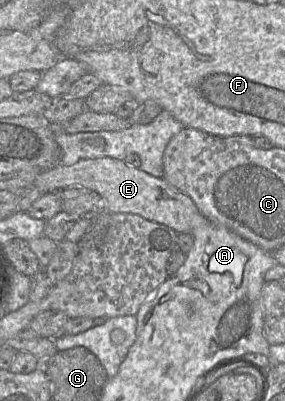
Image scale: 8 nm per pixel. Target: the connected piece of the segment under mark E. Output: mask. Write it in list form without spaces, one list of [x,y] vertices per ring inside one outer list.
[[[103,157],[84,159],[71,166],[56,165],[40,171],[33,186],[42,193],[59,192],[70,187],[84,187],[101,196],[108,213],[139,215],[149,221],[163,224],[177,233],[188,233],[205,225],[208,219],[195,206],[192,199],[160,177],[127,165],[124,160]]]

